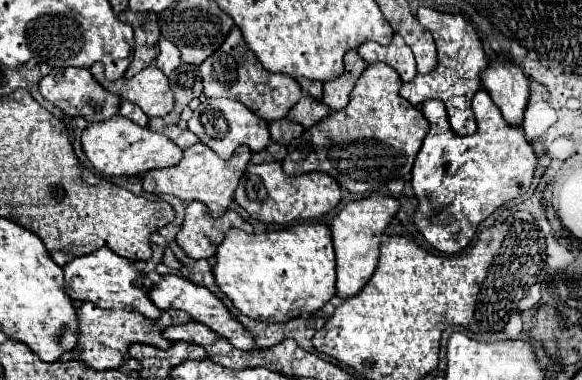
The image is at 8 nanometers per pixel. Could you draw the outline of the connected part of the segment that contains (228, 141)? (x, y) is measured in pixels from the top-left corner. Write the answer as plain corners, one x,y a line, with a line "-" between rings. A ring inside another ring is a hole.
208,98
200,102
200,106
194,110
194,116
188,120
188,130
194,132
202,144
210,146
224,160
228,160
232,152
242,144
250,146
252,152
260,152
270,144
268,122
256,116
252,110
248,110
242,102
228,98
216,98
216,100

